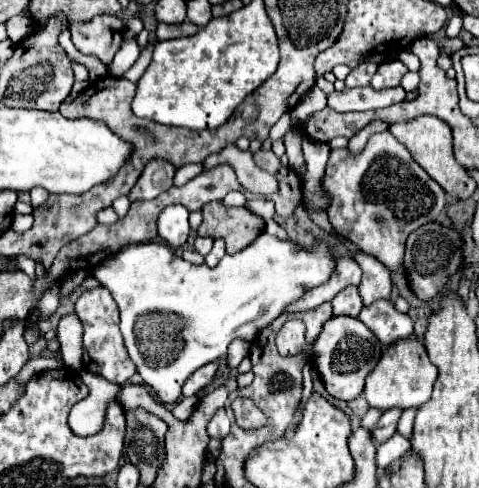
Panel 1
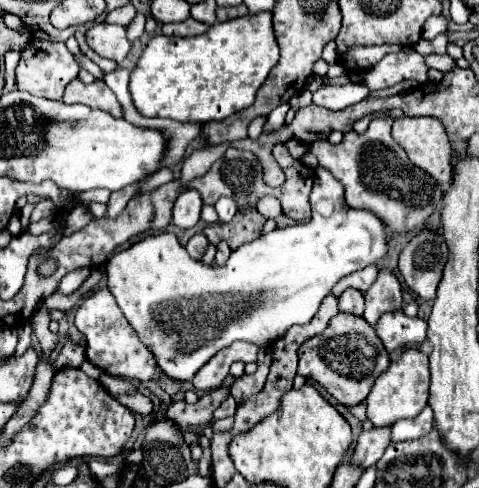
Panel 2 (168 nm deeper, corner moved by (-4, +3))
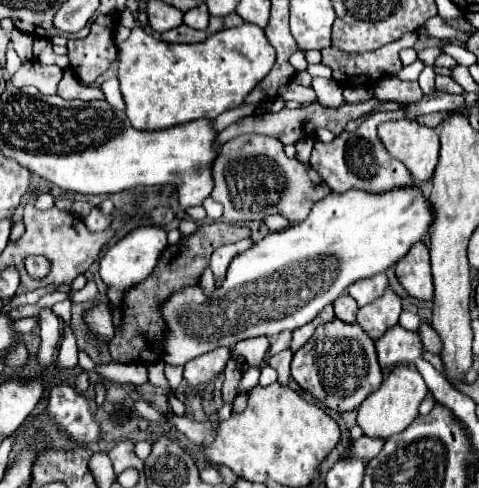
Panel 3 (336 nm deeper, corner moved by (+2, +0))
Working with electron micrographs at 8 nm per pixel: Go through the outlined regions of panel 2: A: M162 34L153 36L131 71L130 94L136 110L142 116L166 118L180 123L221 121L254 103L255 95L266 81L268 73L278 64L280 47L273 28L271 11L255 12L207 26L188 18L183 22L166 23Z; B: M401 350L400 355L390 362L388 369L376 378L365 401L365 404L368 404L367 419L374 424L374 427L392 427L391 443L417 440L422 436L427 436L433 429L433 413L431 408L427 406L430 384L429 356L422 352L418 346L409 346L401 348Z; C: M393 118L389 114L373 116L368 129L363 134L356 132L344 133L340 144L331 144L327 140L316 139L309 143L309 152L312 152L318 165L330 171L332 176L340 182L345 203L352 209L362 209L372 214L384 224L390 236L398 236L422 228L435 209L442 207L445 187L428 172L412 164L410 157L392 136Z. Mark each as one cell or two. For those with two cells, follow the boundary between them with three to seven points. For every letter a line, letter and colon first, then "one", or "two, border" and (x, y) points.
A: two, border (209, 27), (202, 33), (194, 36), (168, 36), (162, 34)
B: two, border (426, 404), (417, 415), (411, 418), (400, 418), (390, 425)
C: one

